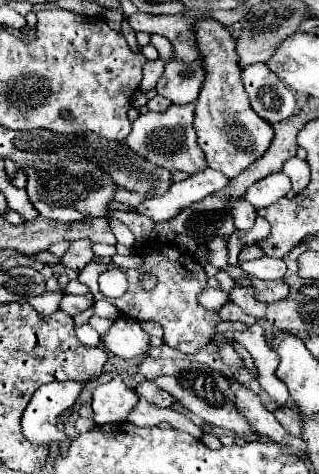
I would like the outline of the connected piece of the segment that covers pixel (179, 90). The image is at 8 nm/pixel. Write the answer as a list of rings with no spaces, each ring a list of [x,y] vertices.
[[[171,61],[165,65],[165,71],[161,79],[157,81],[157,93],[171,103],[189,103],[195,101],[199,95],[199,87],[203,83],[203,67],[201,61],[195,61],[191,65]]]

